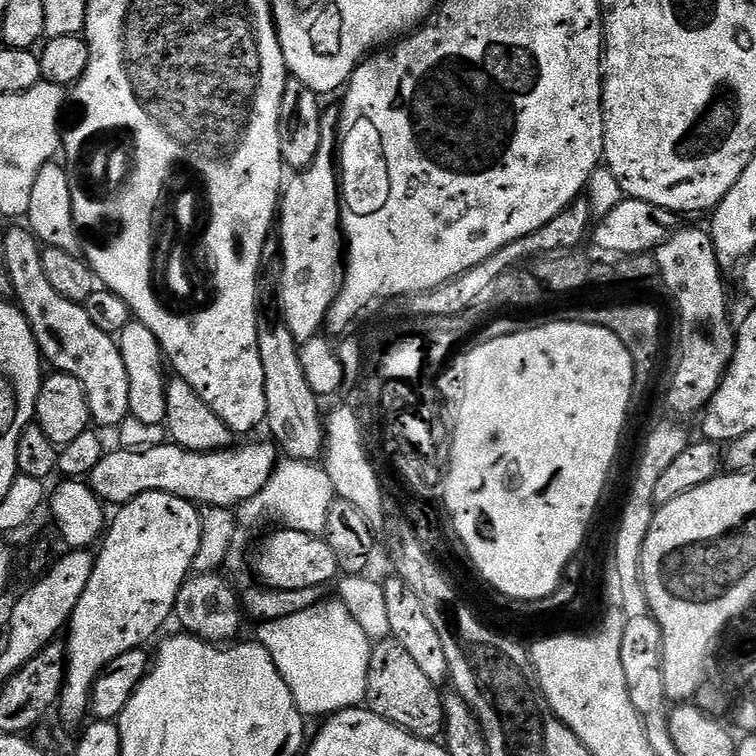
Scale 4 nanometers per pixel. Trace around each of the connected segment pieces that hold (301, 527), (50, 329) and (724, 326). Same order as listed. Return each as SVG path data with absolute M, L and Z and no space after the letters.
M281 459L272 469L270 482L252 500L237 504L234 511L241 529L252 528L263 520L277 520L277 525L302 534L320 536L326 526L332 501L337 499L330 474L319 463L310 460Z
M27 227L10 229L2 240L2 246L6 250L11 295L28 320L36 344L40 347L41 357L47 363L49 360L55 371L70 374L82 382L93 425L101 424L96 425L101 429L116 428L123 420L127 421L130 410L130 374L126 374L126 362L122 362L120 345L113 333L98 330L98 326L90 322L84 305L62 298L62 294L50 286L42 271L42 245Z
M681 226L655 249L656 267L659 279L664 279L664 288L672 295L676 303L676 312L680 315L680 357L676 360L676 373L672 376L672 385L668 388L668 404L680 416L692 416L703 413L710 398L718 390L736 349L736 328L734 320L728 317L728 292L724 289L725 273L718 262L714 250L711 231Z

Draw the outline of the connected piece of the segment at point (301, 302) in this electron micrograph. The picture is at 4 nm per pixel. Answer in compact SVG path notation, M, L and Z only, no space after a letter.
M328 110L322 118L322 142L314 162L283 185L278 205L278 243L282 264L278 307L290 334L299 345L321 335L342 279L337 152L338 116L335 111Z

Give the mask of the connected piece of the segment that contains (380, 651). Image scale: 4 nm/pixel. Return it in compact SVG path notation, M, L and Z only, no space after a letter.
M389 638L373 643L364 695L364 704L371 712L418 738L436 740L444 730L444 701L440 691L396 640Z

